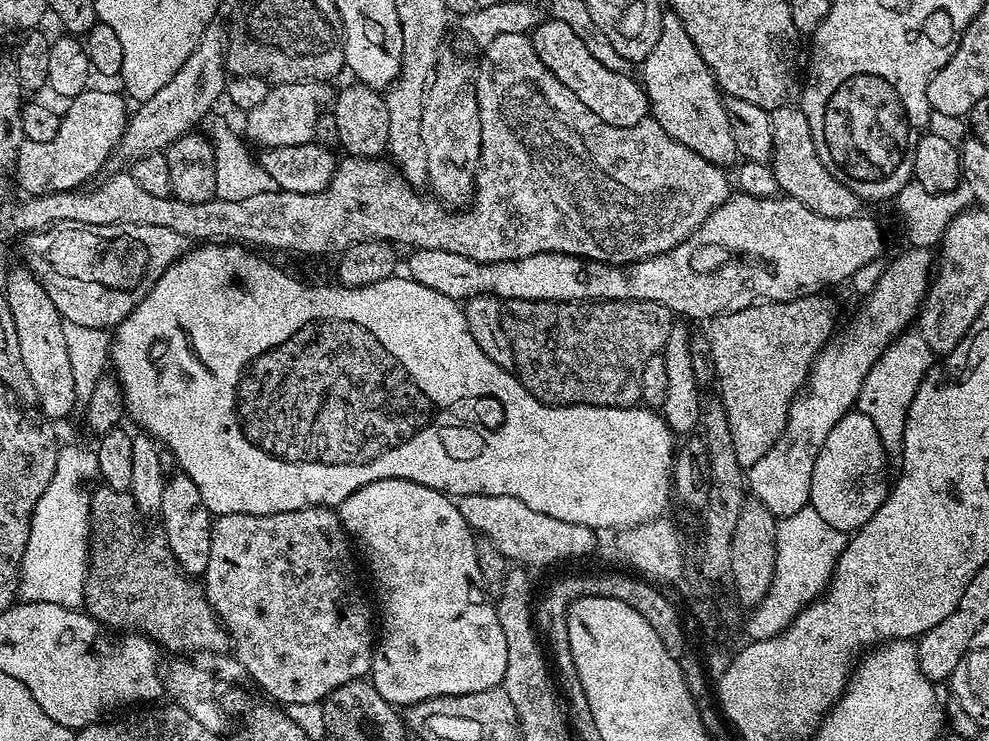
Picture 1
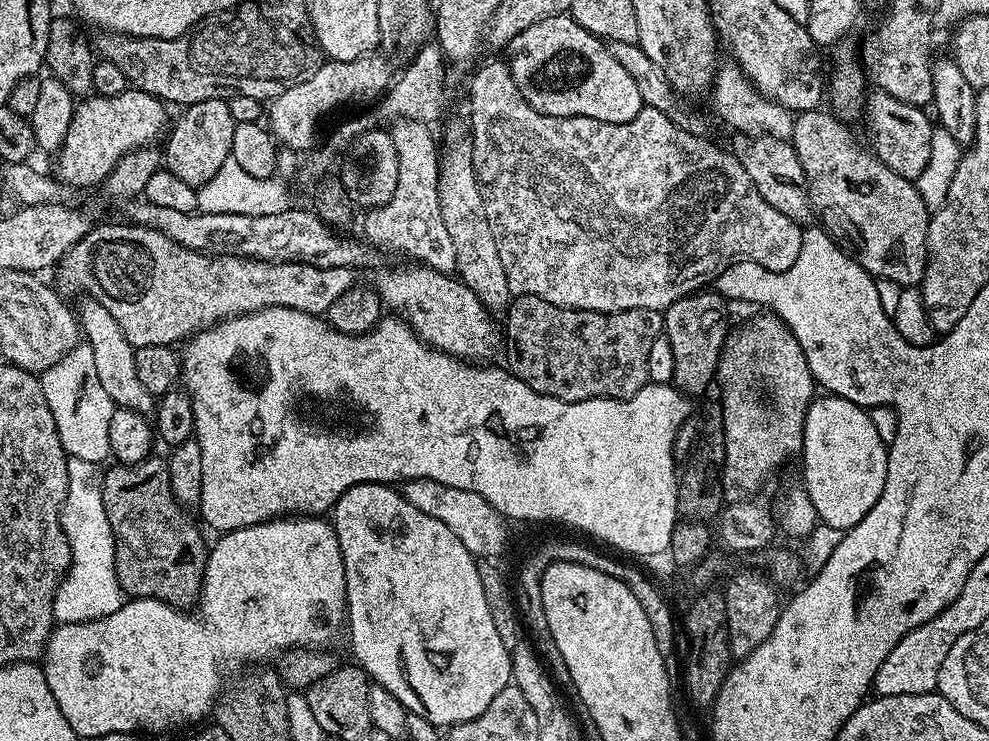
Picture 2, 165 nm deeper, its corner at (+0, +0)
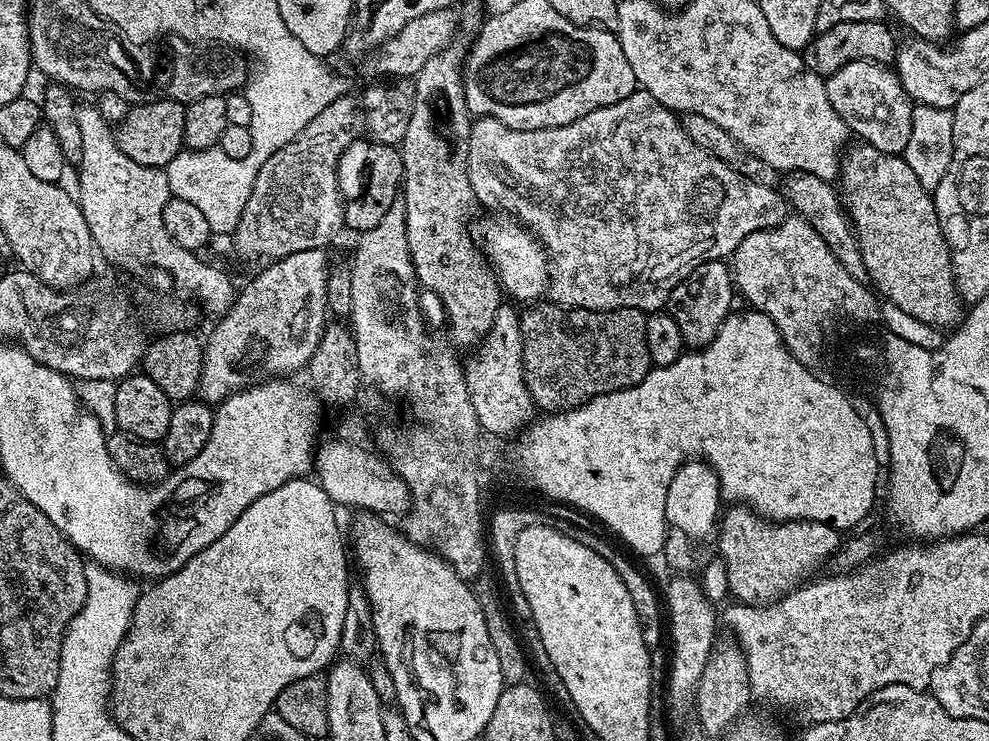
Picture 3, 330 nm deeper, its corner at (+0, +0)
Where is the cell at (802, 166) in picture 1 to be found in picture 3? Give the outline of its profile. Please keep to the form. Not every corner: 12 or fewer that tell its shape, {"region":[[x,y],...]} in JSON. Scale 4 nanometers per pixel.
{"region":[[863,142],[838,178],[871,287],[955,329],[933,193]]}

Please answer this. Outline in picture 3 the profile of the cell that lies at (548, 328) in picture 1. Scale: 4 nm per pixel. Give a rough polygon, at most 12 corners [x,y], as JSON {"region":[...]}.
{"region":[[536,302],[522,366],[545,413],[634,386],[648,316]]}

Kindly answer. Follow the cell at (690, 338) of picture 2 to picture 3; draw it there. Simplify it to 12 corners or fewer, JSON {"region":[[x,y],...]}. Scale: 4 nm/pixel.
{"region":[[701,260],[668,295],[689,349],[733,311],[731,267]]}

